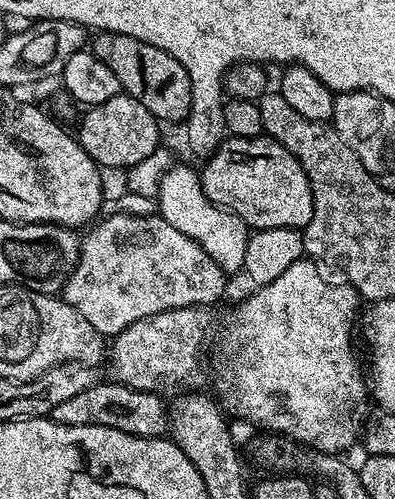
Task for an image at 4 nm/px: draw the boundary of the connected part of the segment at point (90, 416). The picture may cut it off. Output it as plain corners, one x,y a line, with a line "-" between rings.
96,383
53,407
50,420
73,427
109,427
138,437
162,437
168,432
168,406
159,397
162,396
158,392
147,393
143,389
131,389
128,385

